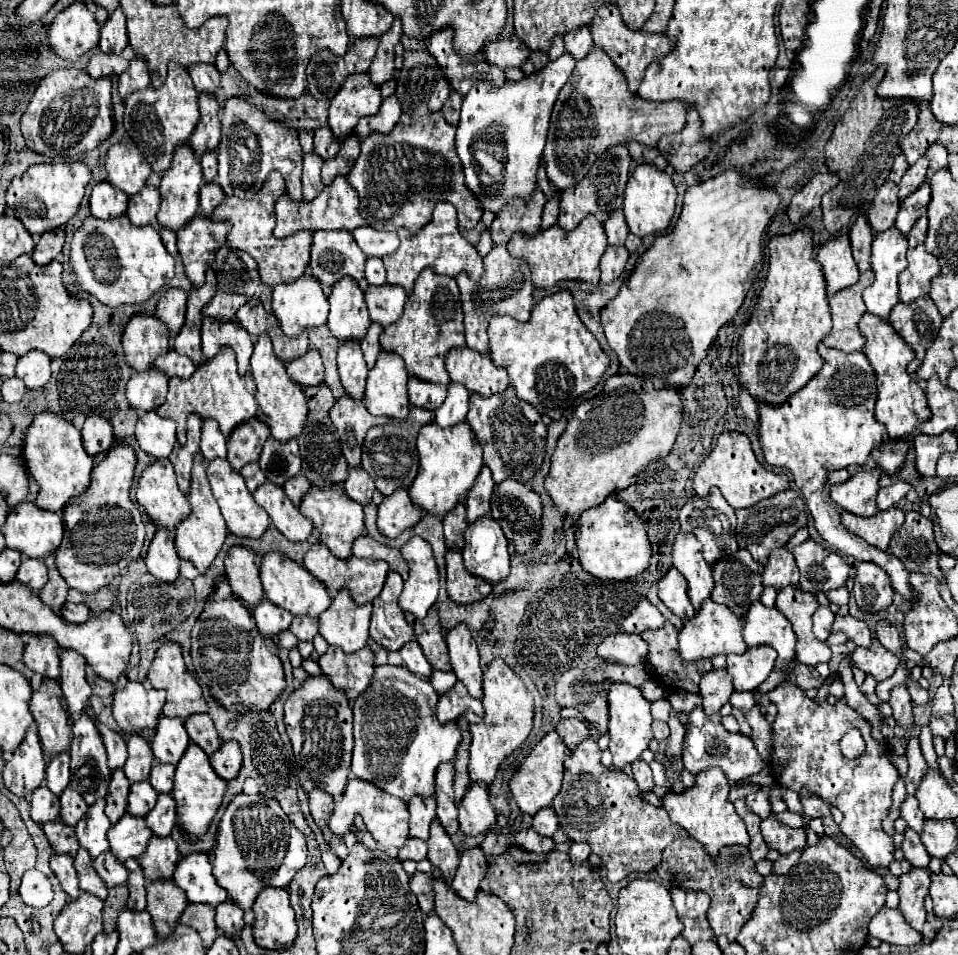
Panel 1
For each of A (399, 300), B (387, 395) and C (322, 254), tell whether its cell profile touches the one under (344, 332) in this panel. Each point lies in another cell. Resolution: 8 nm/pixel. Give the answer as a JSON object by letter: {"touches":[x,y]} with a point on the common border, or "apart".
{"A":{"touches":[365,308]},"B":"apart","C":{"touches":[340,280]}}

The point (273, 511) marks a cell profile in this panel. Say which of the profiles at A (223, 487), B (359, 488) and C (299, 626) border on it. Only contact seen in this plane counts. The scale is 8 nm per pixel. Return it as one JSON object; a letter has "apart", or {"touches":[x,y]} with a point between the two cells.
{"A":{"touches":[261,507]},"B":"apart","C":"apart"}

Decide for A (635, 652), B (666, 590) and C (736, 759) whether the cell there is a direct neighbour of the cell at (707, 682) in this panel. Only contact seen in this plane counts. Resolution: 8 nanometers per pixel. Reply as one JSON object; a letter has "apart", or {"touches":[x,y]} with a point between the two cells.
{"A":"apart","B":"apart","C":{"touches":[706,715]}}

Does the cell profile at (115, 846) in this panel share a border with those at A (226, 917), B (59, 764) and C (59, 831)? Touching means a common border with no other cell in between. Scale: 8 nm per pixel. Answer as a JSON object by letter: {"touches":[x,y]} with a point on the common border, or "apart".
{"A":"apart","B":"apart","C":"apart"}

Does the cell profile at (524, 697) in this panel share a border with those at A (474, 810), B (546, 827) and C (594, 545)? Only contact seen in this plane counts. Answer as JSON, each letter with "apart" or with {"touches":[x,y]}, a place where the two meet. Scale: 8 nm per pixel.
{"A":{"touches":[479,784]},"B":"apart","C":"apart"}

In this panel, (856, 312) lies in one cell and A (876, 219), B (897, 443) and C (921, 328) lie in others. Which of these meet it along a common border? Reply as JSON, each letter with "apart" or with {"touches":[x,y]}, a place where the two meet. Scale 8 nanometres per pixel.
{"A":"apart","B":{"touches":[861,331]},"C":"apart"}

